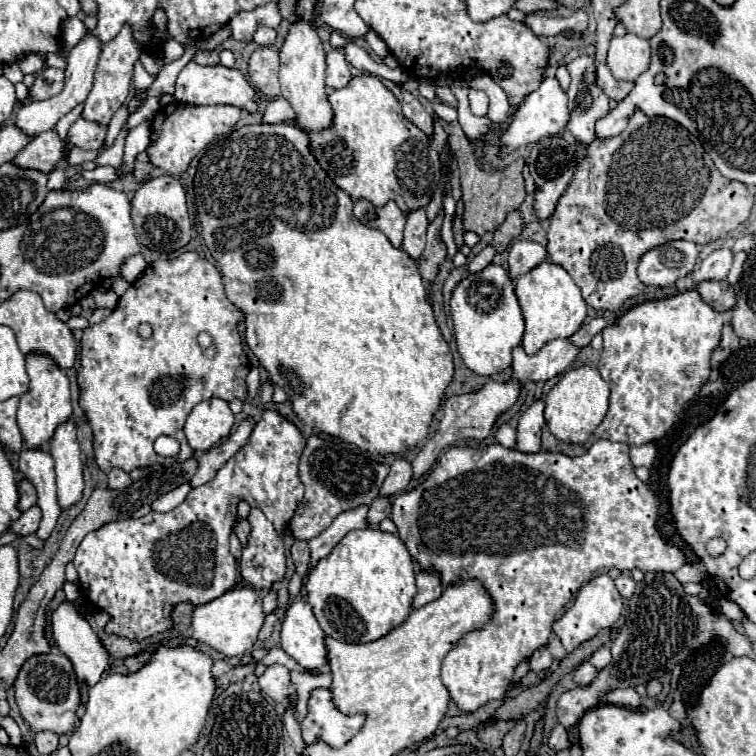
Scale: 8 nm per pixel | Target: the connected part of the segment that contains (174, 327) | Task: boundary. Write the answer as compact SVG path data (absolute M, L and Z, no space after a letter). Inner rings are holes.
M187 251L175 259L158 259L151 263L143 275L119 297L113 313L105 321L83 331L81 369L77 373L77 381L81 385L79 405L93 429L95 461L103 473L109 473L113 467L133 471L153 463L167 463L165 457L159 457L153 451L153 443L159 435L167 435L179 441L181 451L175 461L181 463L189 459L193 451L183 435L183 425L191 409L211 397L219 397L223 401L249 399L245 383L249 373L249 359L243 351L241 335L237 329L243 319L243 311L235 307L223 293L223 277L219 269L207 257ZM141 323L153 325L151 339L139 337L137 327ZM203 331L213 337L215 357L207 357L197 343L197 335Z

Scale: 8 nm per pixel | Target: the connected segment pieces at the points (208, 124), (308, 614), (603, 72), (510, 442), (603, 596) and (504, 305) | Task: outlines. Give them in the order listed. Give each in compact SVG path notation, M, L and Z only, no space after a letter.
M174 102L159 109L159 115L153 117L151 125L151 145L147 149L149 163L167 171L169 175L185 173L193 157L199 155L213 139L217 139L219 135L227 135L235 129L239 117L241 109L231 105L192 106Z
M301 597L293 599L289 609L285 611L285 617L283 617L283 629L281 629L281 647L283 647L283 651L289 657L293 657L305 669L319 669L321 665L327 663L327 649L325 649L323 639L325 639L325 633L319 627L309 603Z
M599 65L597 67L597 83L601 83L601 89L607 93L607 97L615 99L615 101L623 101L635 87L633 81L615 79L607 65Z
M509 423L501 425L501 427L497 429L497 433L495 433L497 443L503 445L503 447L515 447L515 437L517 437L517 433L515 433L515 429L513 429Z
M603 573L603 575L597 575L595 579L591 579L589 583L585 583L579 589L573 607L567 609L565 615L559 621L555 621L553 631L559 635L563 647L567 651L573 651L579 643L595 637L601 629L613 627L617 623L617 619L621 617L621 609L623 609L623 601L621 601L619 591L613 585L613 579L607 573Z
M487 265L477 275L465 277L453 291L451 315L457 351L471 371L481 377L491 377L511 367L511 351L521 343L525 323L513 291L513 281L503 267Z

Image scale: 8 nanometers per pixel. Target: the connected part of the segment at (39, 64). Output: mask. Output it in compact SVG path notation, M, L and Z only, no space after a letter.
M23 55L19 61L17 61L17 65L19 65L19 69L23 71L23 73L37 73L37 71L41 71L43 67L45 67L45 61L39 57L39 55Z

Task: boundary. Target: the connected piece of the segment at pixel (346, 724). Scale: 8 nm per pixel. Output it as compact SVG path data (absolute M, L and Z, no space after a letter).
M315 689L309 697L309 713L301 723L301 731L305 743L321 739L331 747L343 747L363 727L363 721L363 715L341 715L333 707L329 689Z

